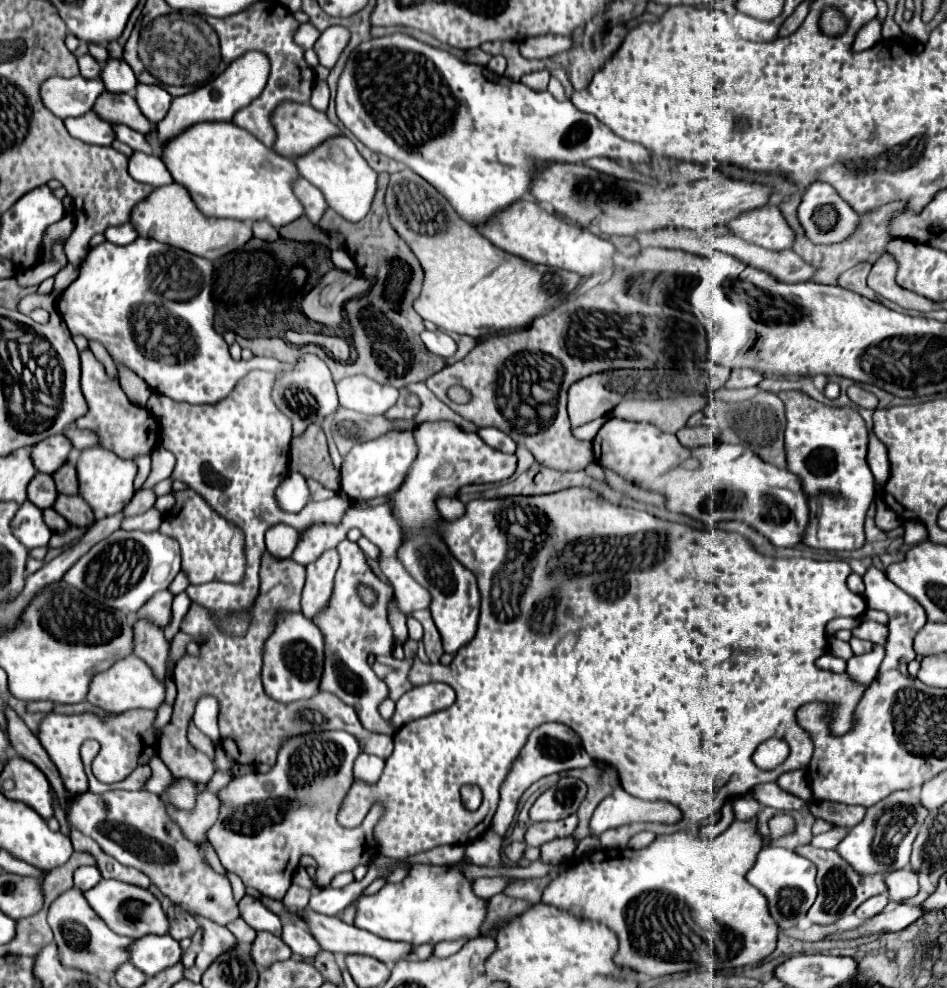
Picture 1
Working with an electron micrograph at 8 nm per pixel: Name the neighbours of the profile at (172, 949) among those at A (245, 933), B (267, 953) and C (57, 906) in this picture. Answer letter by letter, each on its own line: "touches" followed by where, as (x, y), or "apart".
A: apart
B: apart
C: touches (127, 950)

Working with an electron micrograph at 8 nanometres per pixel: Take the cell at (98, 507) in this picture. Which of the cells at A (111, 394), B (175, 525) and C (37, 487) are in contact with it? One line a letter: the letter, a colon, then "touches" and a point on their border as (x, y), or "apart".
A: touches (116, 453)
B: apart
C: apart

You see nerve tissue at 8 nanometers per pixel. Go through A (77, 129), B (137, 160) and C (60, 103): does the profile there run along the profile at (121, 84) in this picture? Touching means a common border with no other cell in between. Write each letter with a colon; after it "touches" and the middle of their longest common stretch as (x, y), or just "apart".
A: apart
B: apart
C: touches (102, 82)

